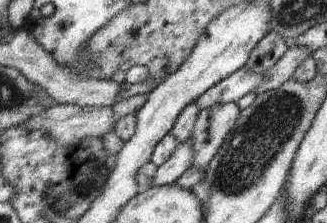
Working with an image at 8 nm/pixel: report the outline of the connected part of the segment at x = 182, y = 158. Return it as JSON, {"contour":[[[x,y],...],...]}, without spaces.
{"contour":[[[189,139],[181,145],[178,144],[172,156],[156,169],[154,176],[151,178],[152,187],[163,187],[174,185],[191,166],[193,150],[192,142]]]}

